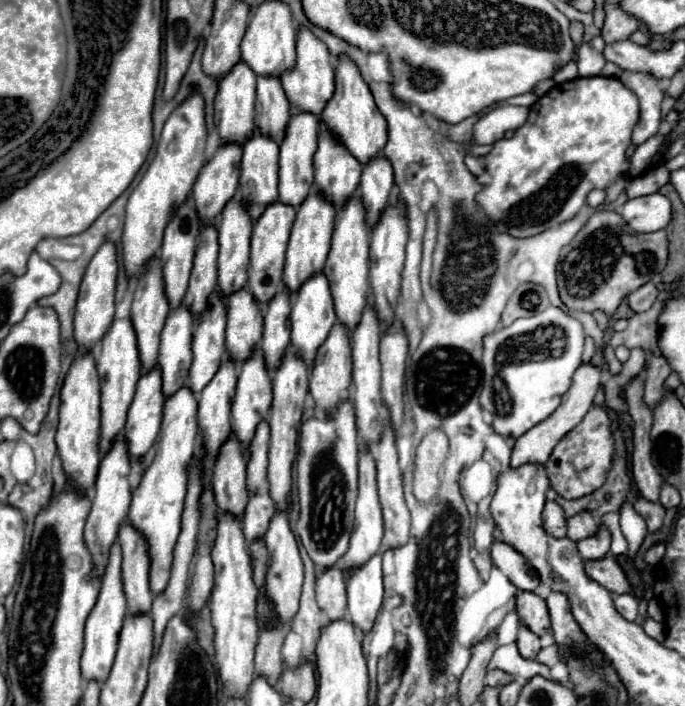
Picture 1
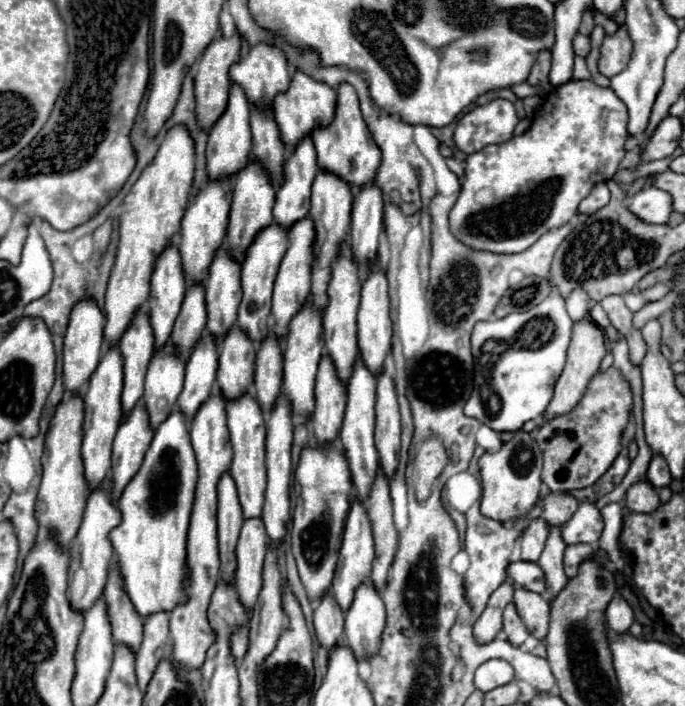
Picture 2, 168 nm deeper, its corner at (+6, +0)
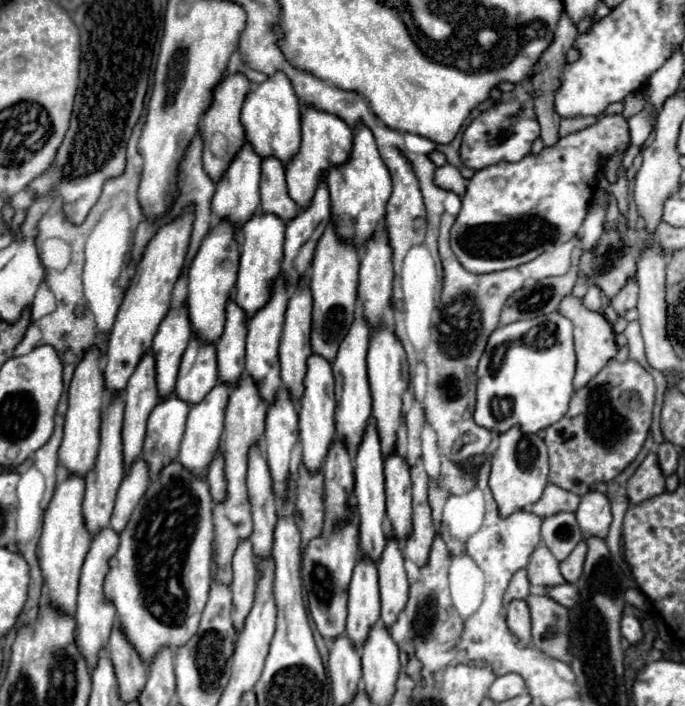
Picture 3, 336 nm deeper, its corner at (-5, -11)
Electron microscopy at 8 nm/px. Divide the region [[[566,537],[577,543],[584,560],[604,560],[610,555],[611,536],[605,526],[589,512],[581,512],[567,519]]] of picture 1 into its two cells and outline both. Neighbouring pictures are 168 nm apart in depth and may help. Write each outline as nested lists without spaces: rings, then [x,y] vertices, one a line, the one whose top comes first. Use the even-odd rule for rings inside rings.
[[[581,512],[567,519],[566,537],[573,542],[592,538],[599,532],[600,523],[589,512]]]
[[[600,525],[599,532],[592,538],[581,540],[577,549],[584,560],[604,560],[610,555],[611,536],[605,526]]]

